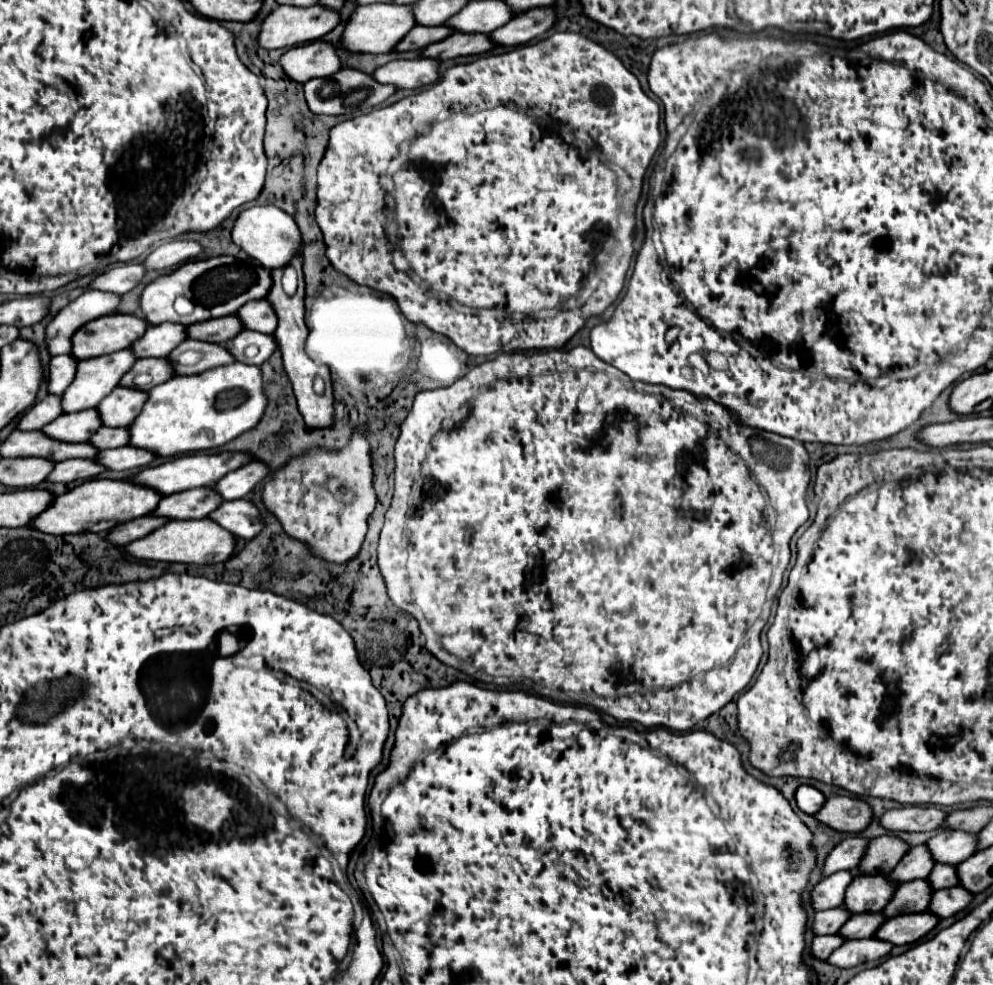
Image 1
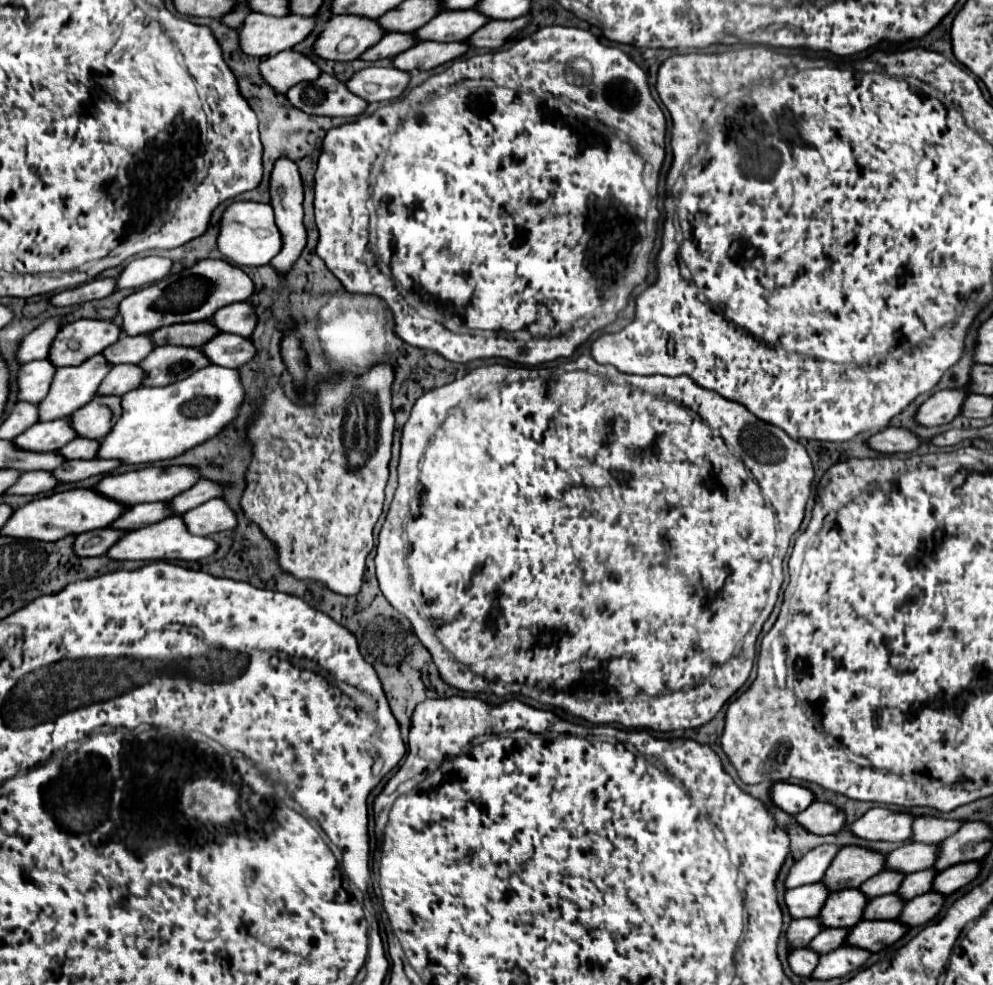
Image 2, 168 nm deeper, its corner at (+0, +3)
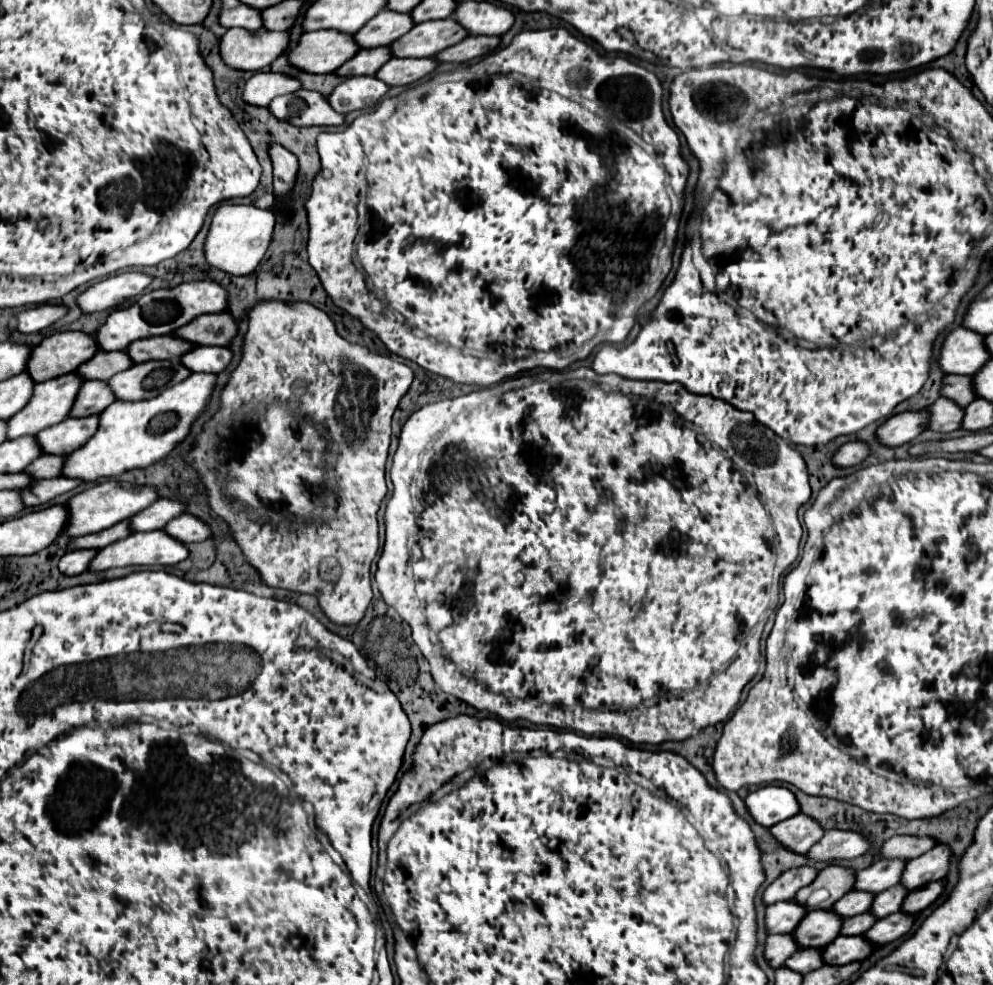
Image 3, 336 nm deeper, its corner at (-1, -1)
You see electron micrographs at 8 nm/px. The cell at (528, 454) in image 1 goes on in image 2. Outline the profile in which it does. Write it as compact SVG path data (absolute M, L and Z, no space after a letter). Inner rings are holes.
M581 355L575 361L571 361L569 367L565 369L565 373L551 375L546 368L539 368L537 373L532 372L532 369L525 369L523 366L493 364L491 367L479 367L479 369L471 371L469 375L465 375L463 379L453 381L449 385L443 385L439 389L427 391L425 395L421 395L417 399L417 403L413 405L411 417L407 419L407 423L403 427L403 435L401 435L399 487L397 487L395 497L391 501L391 507L389 507L389 513L387 513L385 523L381 527L381 533L379 533L379 539L377 539L377 549L375 549L375 567L377 567L377 579L379 579L381 593L399 613L403 613L411 621L417 639L431 653L433 663L439 669L441 679L447 685L451 685L459 691L479 693L479 691L489 691L491 689L499 697L517 693L517 695L529 697L529 699L533 699L537 703L543 703L543 705L561 707L565 713L569 713L573 717L581 717L581 719L585 719L589 723L595 723L595 725L619 723L627 729L651 729L651 731L661 731L661 733L675 731L675 729L701 727L701 725L709 723L719 713L719 709L725 705L725 701L731 695L735 695L745 685L745 681L749 679L749 673L753 669L753 659L755 659L757 635L762 632L763 624L768 619L778 599L784 580L782 565L790 546L791 535L799 529L799 525L803 521L803 515L805 515L803 513L805 503L811 495L811 487L813 487L813 479L815 479L811 459L809 459L805 447L801 443L793 441L789 435L785 435L783 429L773 427L773 425L761 421L759 417L753 417L753 413L749 413L741 403L729 401L729 399L725 399L725 397L721 397L721 395L717 395L709 389L703 389L685 375L675 377L675 379L673 377L661 377L661 375L653 375L653 377L623 375L611 365L599 365L591 355ZM403 523L405 523L405 529L407 529L407 541L405 543L403 543Z

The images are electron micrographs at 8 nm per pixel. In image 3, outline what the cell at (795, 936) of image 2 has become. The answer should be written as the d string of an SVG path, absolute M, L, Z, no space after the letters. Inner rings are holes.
M784 933L784 935L770 935L766 941L766 959L768 963L776 969L780 965L784 965L784 961L788 957L792 957L796 951L800 949L796 937L792 933Z

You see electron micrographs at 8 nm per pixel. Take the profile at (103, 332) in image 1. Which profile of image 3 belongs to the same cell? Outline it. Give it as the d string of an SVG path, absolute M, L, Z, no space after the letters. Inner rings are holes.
M82 331L54 333L34 347L28 371L40 383L78 369L94 353L98 353L98 343L92 335Z

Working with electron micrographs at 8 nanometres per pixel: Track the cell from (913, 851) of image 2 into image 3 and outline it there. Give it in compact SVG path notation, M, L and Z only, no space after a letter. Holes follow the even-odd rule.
M904 859L874 861L868 869L862 869L856 873L854 889L870 891L870 893L882 893L882 891L890 889L892 885L900 883L904 869L906 869Z

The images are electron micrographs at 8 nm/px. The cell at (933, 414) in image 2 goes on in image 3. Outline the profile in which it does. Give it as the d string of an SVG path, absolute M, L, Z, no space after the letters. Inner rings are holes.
M926 409L904 411L890 417L884 425L880 425L878 437L884 445L898 447L916 439L928 427L928 421L930 421L930 413L926 413Z

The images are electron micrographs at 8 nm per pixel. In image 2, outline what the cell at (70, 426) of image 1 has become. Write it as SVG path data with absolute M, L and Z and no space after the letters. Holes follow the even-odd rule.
M57 419L57 421L47 421L47 423L37 423L25 433L17 435L13 439L13 445L17 449L27 449L35 453L49 453L61 449L61 445L67 445L71 439L75 439L75 431L69 427L67 419Z

